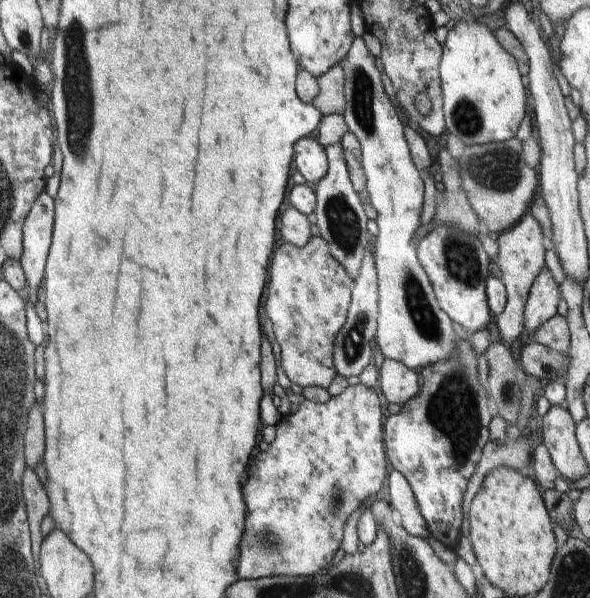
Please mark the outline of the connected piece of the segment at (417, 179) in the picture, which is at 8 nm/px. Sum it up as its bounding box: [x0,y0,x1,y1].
[339,37,459,370]

